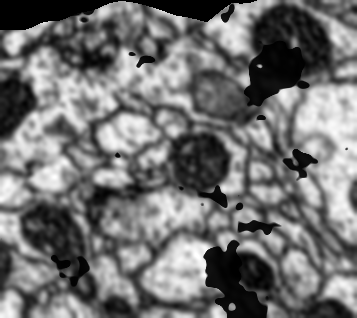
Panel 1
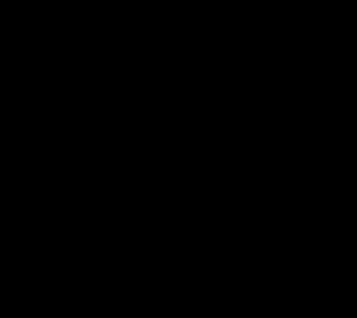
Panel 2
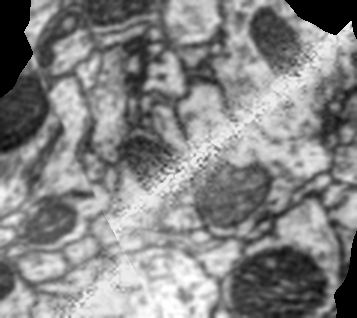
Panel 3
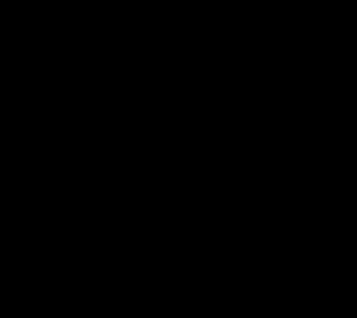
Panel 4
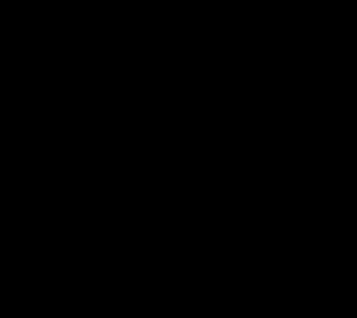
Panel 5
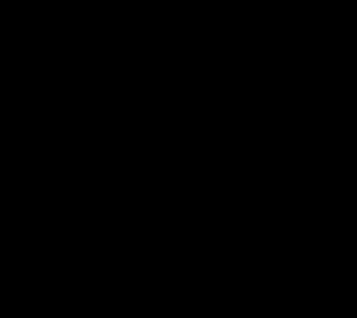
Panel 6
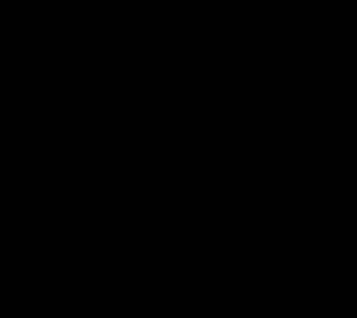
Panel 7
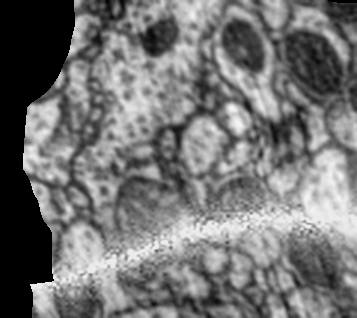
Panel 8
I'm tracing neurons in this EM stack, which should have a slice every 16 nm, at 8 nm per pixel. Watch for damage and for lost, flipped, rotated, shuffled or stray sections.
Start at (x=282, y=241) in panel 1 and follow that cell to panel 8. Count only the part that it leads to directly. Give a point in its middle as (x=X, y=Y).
(x=279, y=280)

